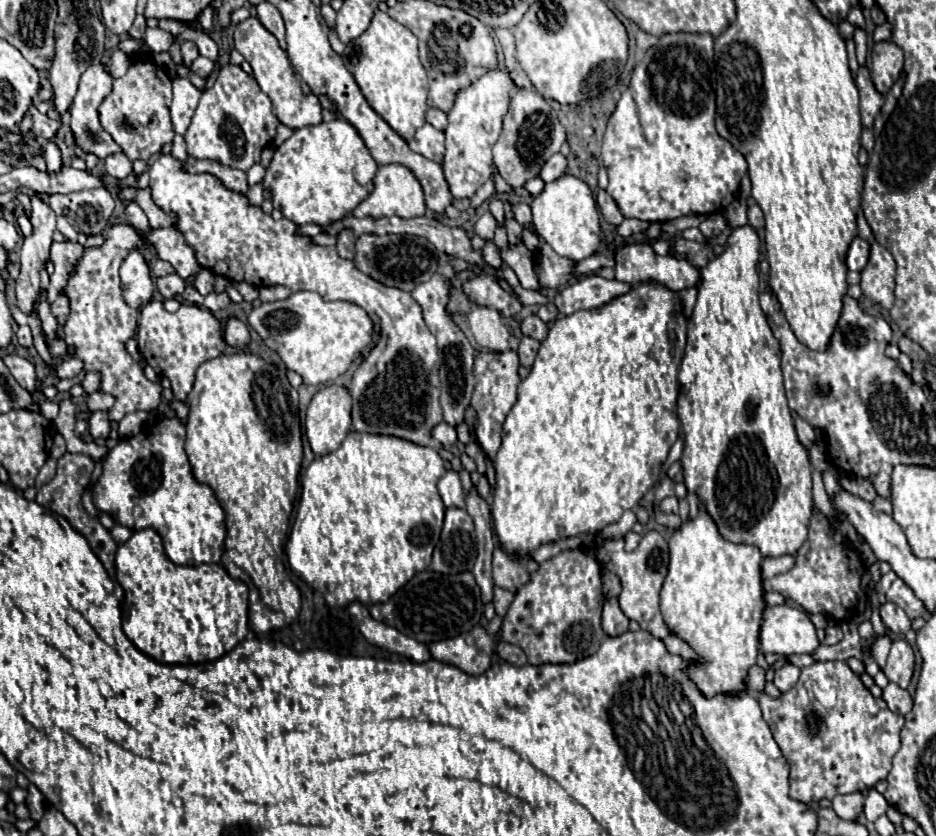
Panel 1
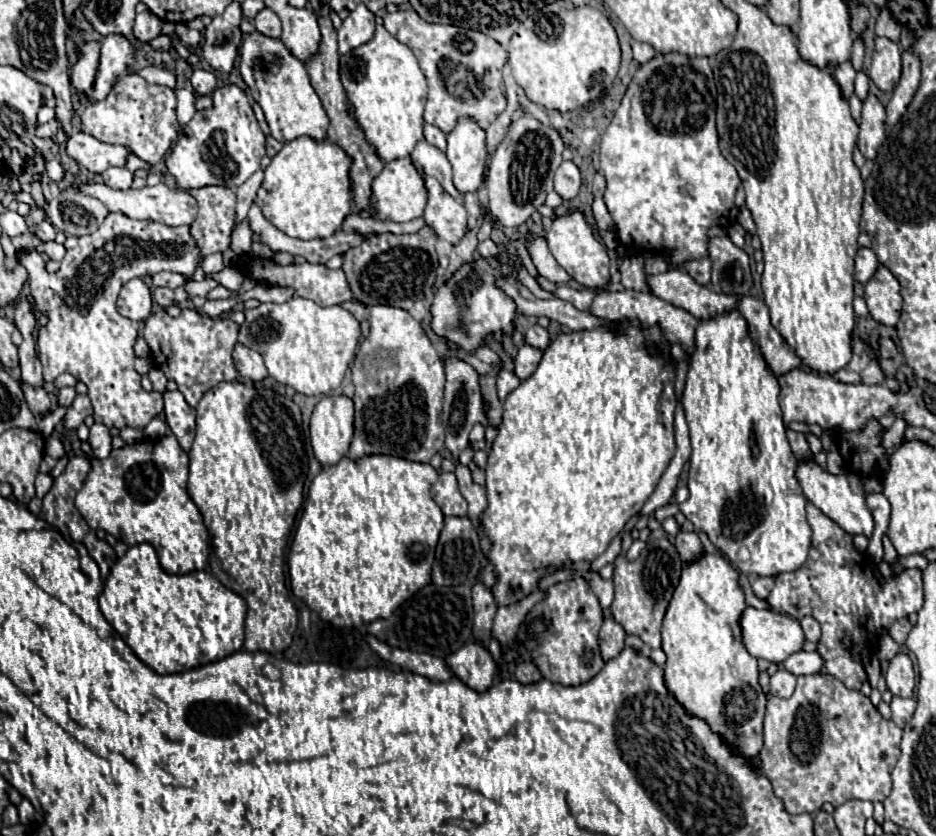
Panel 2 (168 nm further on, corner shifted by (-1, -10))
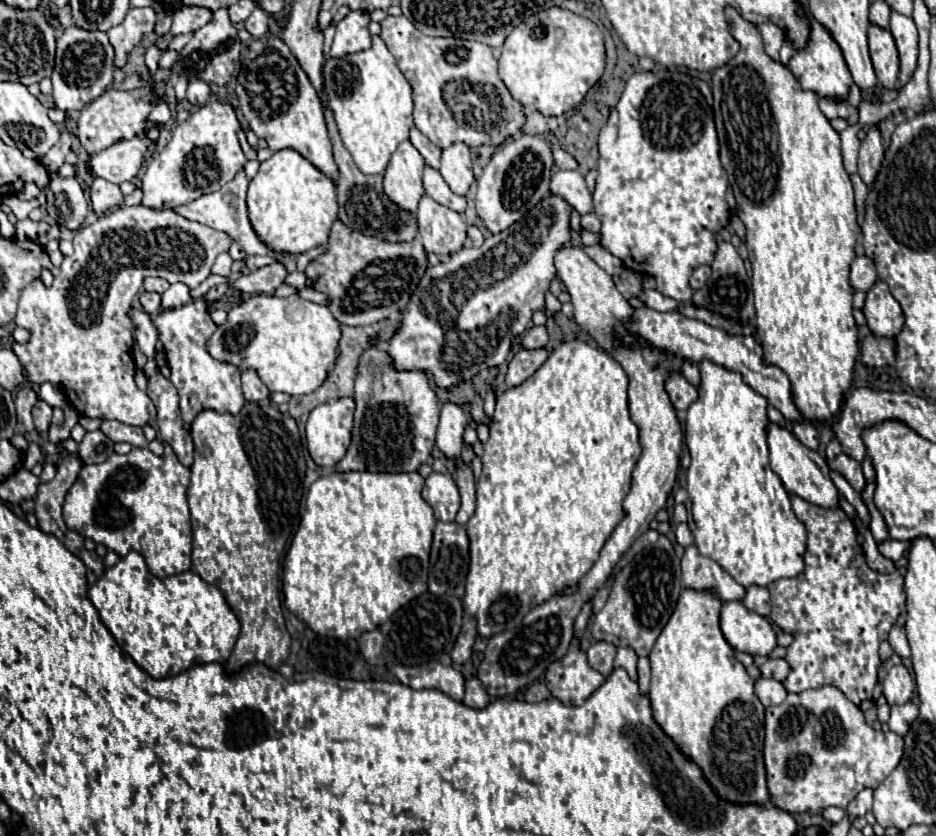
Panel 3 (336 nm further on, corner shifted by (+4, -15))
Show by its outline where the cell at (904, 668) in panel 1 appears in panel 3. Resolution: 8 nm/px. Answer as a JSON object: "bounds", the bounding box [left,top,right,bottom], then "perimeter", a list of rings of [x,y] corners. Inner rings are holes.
{"bounds":[884,665,914,705],"perimeter":[[[896,665],[884,679],[884,697],[888,705],[908,703],[914,693],[914,681],[904,665]]]}

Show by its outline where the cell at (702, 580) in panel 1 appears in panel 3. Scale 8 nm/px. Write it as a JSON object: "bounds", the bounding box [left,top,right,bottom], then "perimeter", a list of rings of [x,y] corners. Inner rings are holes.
{"bounds":[650,589,770,805],"perimeter":[[[684,589],[678,605],[662,629],[660,637],[650,651],[652,683],[650,705],[652,715],[660,729],[692,759],[712,783],[716,795],[734,805],[766,805],[770,801],[766,787],[766,771],[762,759],[764,747],[764,707],[754,695],[754,681],[746,673],[744,665],[736,659],[734,649],[728,645],[720,631],[720,607],[722,601],[708,591]]]}

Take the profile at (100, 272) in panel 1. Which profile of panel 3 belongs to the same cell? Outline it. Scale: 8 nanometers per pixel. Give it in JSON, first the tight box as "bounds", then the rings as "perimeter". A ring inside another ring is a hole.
{"bounds":[12,205,232,427],"perimeter":[[[144,205],[136,207],[116,207],[98,217],[96,223],[82,227],[74,235],[74,255],[64,257],[60,273],[54,277],[52,287],[44,287],[42,281],[34,281],[22,291],[20,307],[14,323],[30,331],[28,343],[12,343],[12,351],[20,359],[26,379],[30,385],[42,385],[50,381],[58,385],[68,403],[86,417],[96,419],[116,419],[126,425],[144,427],[156,419],[156,407],[152,399],[140,391],[134,383],[132,331],[134,325],[128,317],[132,299],[138,295],[144,277],[160,275],[168,283],[184,283],[190,289],[198,287],[214,265],[220,253],[230,249],[232,239],[224,231],[204,227],[196,221],[188,221],[176,211],[156,211]]]}

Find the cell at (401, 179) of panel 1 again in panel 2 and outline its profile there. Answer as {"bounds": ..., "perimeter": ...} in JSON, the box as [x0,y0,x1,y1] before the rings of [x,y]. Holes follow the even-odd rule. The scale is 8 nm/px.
{"bounds":[369,158,427,222],"perimeter":[[[411,158],[387,162],[383,172],[373,180],[373,206],[369,206],[369,210],[373,212],[375,220],[409,222],[413,218],[423,216],[425,204],[427,204],[427,190],[423,184],[423,174],[421,170],[417,170]]]}

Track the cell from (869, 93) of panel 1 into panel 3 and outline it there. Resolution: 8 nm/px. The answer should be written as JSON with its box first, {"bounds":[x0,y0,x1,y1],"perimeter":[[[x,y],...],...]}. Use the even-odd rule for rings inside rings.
{"bounds":[858,129,884,187],"perimeter":[[[870,129],[860,145],[860,157],[858,157],[858,175],[868,187],[872,187],[872,179],[876,179],[880,171],[882,157],[884,157],[884,149],[882,149],[880,131]]]}

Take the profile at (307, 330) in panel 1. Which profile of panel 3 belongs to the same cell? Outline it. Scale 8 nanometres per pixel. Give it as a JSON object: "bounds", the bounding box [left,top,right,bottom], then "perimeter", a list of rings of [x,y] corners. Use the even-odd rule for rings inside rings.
{"bounds":[208,295,340,395],"perimeter":[[[252,295],[228,311],[226,323],[218,325],[212,337],[208,339],[208,353],[216,361],[232,363],[238,371],[254,369],[260,375],[260,381],[272,393],[282,391],[288,395],[306,395],[316,391],[334,367],[338,339],[340,323],[336,323],[326,305],[316,305],[312,301],[302,299],[300,295],[290,295],[286,299],[280,299],[276,295]]]}

